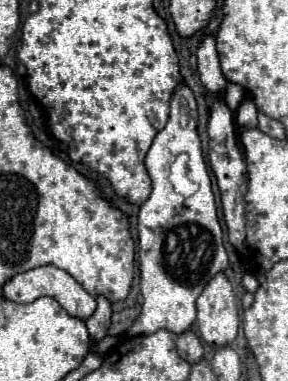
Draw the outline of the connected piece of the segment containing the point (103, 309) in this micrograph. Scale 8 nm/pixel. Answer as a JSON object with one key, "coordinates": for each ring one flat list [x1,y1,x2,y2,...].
{"coordinates":[[98,295,96,297,96,303,98,303,98,309,96,313,86,321,86,327,88,327,88,333,92,339,102,339,106,337,106,331,110,327,110,315,112,315,112,309,110,309,110,301,104,297,104,295]]}

